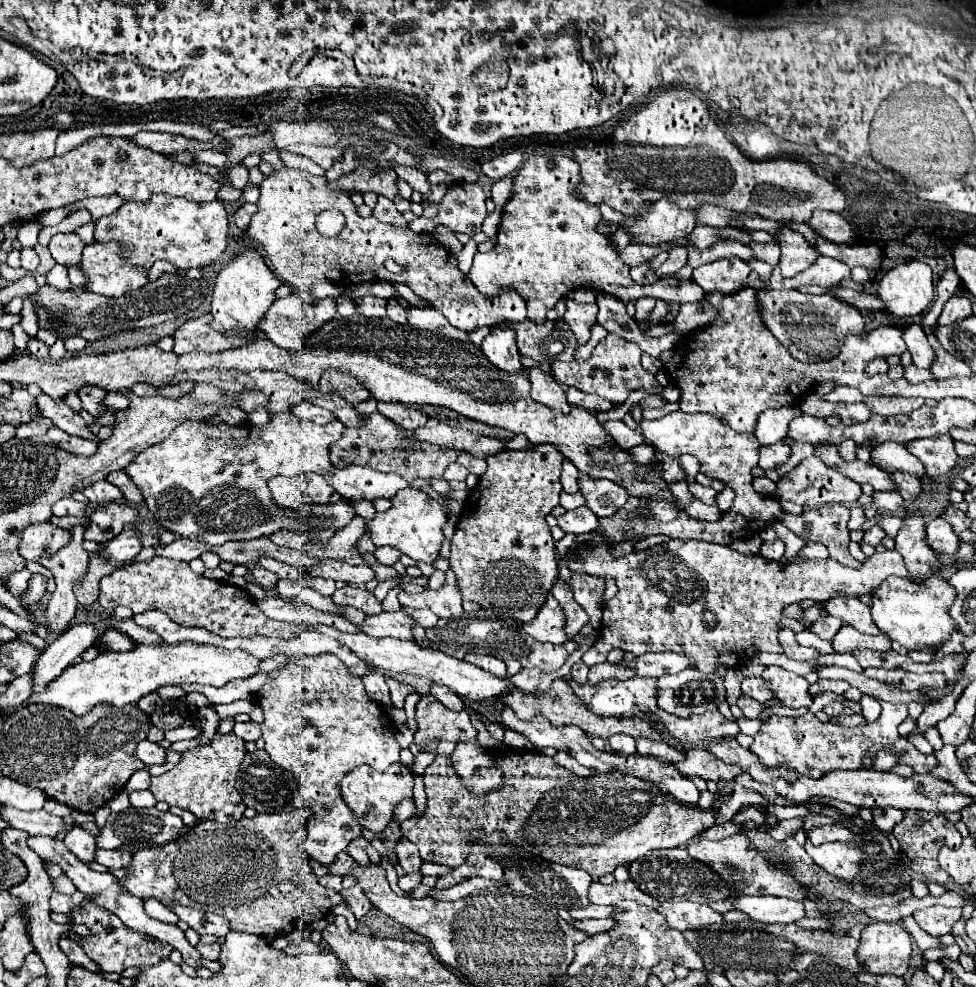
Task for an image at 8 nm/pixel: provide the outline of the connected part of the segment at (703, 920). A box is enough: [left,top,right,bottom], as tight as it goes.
[658,900,724,932]

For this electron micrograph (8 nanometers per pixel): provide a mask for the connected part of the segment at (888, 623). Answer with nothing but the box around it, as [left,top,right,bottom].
[872,576,956,650]

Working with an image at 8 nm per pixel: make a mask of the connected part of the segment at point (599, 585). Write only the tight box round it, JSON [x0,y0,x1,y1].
[572,574,606,628]

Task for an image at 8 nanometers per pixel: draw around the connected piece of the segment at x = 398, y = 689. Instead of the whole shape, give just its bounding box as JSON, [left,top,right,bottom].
[386,678,414,708]

